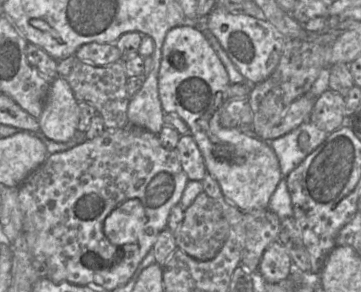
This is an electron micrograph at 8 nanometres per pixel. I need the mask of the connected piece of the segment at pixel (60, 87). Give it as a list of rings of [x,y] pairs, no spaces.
[[[55,78],[38,118],[40,131],[52,141],[65,143],[76,134],[78,121],[78,101],[70,85],[65,78]]]

